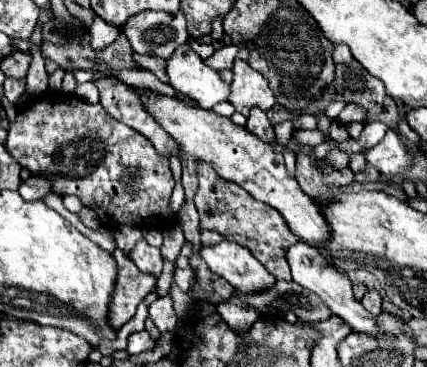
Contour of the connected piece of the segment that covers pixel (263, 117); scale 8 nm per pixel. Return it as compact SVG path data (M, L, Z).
M257 106L251 110L249 114L249 120L247 120L247 126L245 126L249 132L253 132L257 138L261 138L263 142L269 142L275 138L275 132L273 132L273 126L267 118L267 114L263 110L259 110Z

